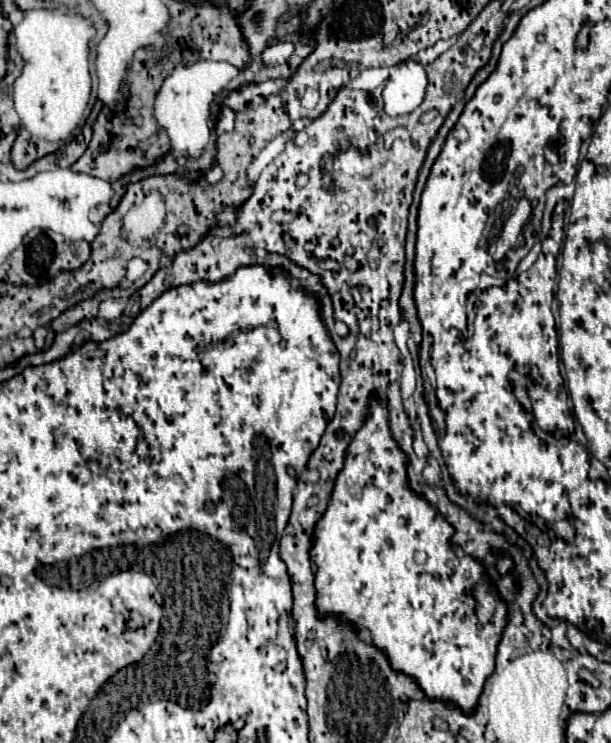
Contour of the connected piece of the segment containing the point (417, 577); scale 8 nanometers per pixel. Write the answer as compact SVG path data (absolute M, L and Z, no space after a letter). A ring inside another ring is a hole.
M370 398L368 418L348 446L344 470L338 474L332 502L316 526L316 540L312 546L312 560L318 564L316 604L322 616L338 614L344 620L352 620L358 632L370 630L372 644L386 652L392 668L412 676L426 696L452 702L470 714L474 712L486 678L494 672L496 646L506 626L506 604L498 600L492 620L484 626L478 622L470 588L486 580L486 572L472 556L456 556L450 542L452 534L454 528L442 514L410 490L406 456L390 434L386 402ZM416 552L428 556L426 564L416 564Z

